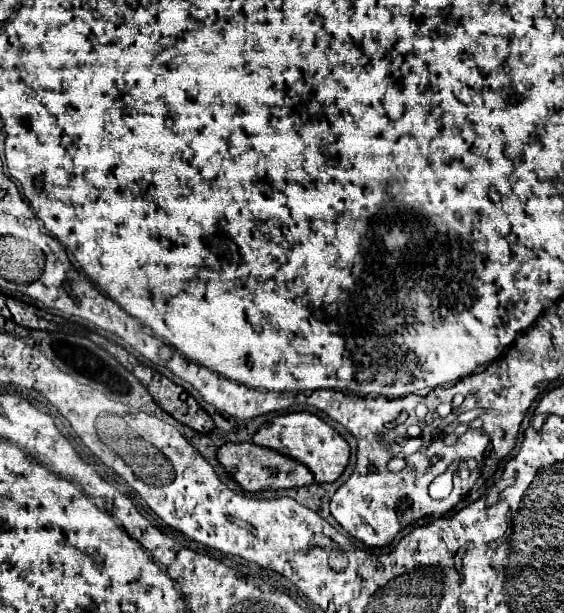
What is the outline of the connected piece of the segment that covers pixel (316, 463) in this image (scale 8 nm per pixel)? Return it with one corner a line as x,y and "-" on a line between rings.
308,411
286,413
286,415
274,417
274,421
268,427
262,427
256,431
252,441
256,445
264,445
282,455
298,459
314,473
316,483
336,481
344,473
344,469
348,465
348,457
350,457
348,443
328,423
324,423
322,419
318,419
316,415
312,415

